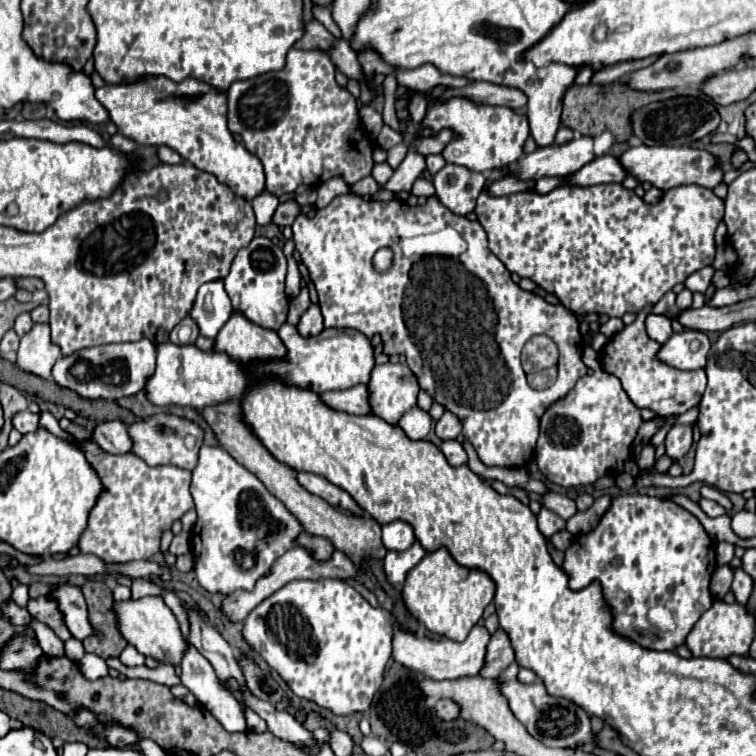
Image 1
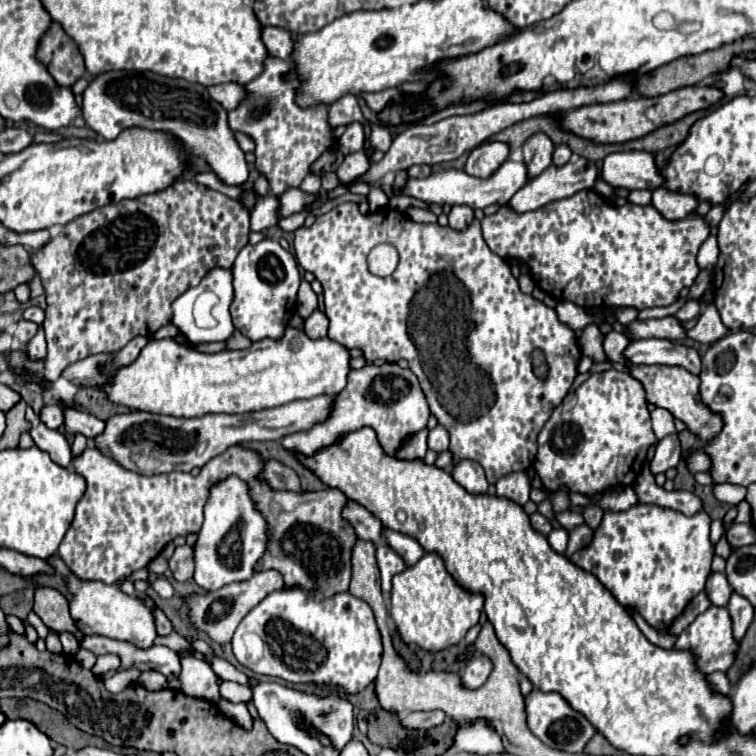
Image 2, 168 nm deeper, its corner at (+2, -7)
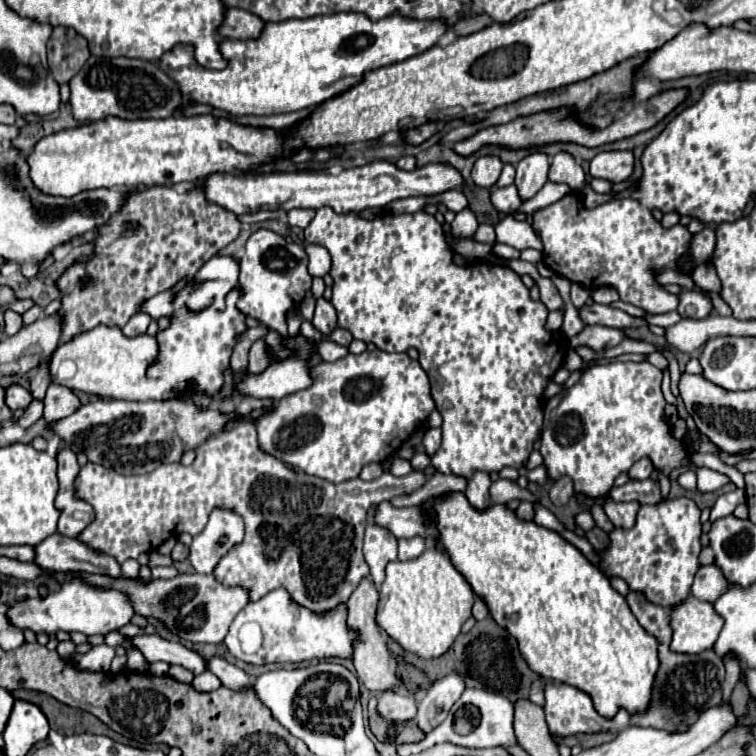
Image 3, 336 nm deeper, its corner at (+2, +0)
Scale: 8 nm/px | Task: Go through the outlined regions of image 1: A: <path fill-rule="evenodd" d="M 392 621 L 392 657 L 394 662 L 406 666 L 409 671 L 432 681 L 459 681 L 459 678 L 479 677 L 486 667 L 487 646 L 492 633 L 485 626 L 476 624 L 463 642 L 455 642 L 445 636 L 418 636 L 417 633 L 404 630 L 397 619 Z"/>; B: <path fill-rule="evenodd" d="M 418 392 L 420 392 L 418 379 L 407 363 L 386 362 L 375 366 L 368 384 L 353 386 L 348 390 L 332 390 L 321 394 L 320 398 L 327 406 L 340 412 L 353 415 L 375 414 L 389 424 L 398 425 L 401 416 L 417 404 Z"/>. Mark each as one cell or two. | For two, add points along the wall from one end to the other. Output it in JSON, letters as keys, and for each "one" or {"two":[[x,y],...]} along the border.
{"A":"one","B":{"two":[[368,384],[369,399],[372,413]]}}

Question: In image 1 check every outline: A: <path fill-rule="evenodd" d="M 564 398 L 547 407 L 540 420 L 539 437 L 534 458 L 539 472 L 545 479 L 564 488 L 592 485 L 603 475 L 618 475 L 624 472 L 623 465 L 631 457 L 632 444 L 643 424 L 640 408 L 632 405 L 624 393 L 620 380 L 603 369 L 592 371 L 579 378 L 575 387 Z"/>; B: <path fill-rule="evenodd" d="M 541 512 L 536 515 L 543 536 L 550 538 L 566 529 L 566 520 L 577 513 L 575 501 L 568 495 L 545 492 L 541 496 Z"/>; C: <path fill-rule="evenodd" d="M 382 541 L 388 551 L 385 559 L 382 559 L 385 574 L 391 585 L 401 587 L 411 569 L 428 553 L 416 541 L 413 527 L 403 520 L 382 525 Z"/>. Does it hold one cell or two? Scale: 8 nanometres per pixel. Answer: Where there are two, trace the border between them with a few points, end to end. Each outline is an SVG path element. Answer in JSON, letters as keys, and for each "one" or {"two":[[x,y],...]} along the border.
{"A":"one","B":{"two":[[542,507],[544,506],[555,511],[565,521]]},"C":{"two":[[415,542],[402,551],[388,551]]}}

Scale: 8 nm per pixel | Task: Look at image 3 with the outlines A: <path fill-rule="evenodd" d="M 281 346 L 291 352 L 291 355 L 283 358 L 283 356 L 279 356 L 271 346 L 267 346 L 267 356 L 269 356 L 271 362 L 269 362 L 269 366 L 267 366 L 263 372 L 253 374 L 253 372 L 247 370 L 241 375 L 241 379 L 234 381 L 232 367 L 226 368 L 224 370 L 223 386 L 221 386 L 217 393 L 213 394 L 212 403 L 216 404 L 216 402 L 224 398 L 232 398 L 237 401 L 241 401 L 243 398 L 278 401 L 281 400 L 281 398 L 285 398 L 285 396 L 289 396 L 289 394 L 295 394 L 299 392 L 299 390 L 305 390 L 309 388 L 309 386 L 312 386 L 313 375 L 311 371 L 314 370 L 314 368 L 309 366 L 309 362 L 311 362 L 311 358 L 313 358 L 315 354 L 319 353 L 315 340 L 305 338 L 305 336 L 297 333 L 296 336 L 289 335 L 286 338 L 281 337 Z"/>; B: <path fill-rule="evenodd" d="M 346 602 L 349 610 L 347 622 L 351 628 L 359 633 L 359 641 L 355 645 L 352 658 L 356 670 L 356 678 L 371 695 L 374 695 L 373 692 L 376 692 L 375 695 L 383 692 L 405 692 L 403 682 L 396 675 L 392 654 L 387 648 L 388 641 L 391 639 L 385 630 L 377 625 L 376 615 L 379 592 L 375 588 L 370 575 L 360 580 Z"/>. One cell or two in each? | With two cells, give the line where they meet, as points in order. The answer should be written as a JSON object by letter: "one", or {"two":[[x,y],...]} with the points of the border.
{"A":"one","B":"one"}

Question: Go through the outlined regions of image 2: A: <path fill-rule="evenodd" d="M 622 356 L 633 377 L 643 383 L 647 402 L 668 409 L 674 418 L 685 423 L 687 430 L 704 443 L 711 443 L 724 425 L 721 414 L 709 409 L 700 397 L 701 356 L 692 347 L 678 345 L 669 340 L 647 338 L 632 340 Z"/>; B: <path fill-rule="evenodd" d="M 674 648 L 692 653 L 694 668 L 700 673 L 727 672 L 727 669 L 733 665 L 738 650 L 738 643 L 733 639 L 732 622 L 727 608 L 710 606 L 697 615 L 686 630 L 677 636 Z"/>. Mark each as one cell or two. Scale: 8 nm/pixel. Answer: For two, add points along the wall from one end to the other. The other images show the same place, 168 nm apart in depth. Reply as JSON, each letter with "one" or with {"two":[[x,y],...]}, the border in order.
{"A":{"two":[[625,361],[629,360],[637,365],[658,363],[683,366],[690,372],[698,375]]},"B":"one"}

